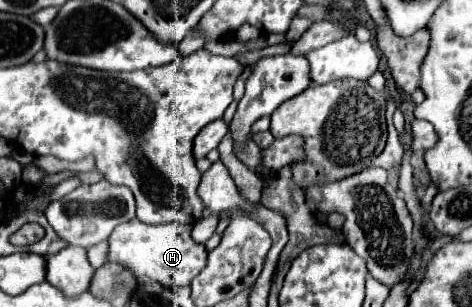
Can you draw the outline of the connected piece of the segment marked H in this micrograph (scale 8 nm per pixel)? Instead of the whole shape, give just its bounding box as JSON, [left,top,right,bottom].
[108,218,208,288]

